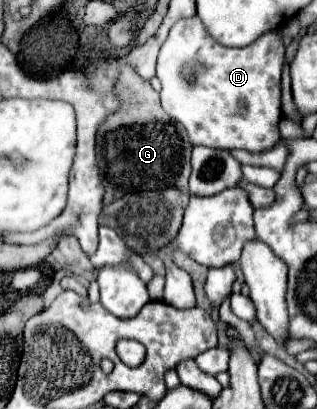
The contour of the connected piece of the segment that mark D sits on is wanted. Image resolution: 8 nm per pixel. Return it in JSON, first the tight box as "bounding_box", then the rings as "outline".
{"bounding_box":[158,16,284,152],"outline":[[[198,16],[180,20],[158,54],[162,108],[186,128],[192,146],[266,152],[280,142],[282,66],[284,44],[276,30],[262,34],[250,46],[228,48],[206,32]]]}

